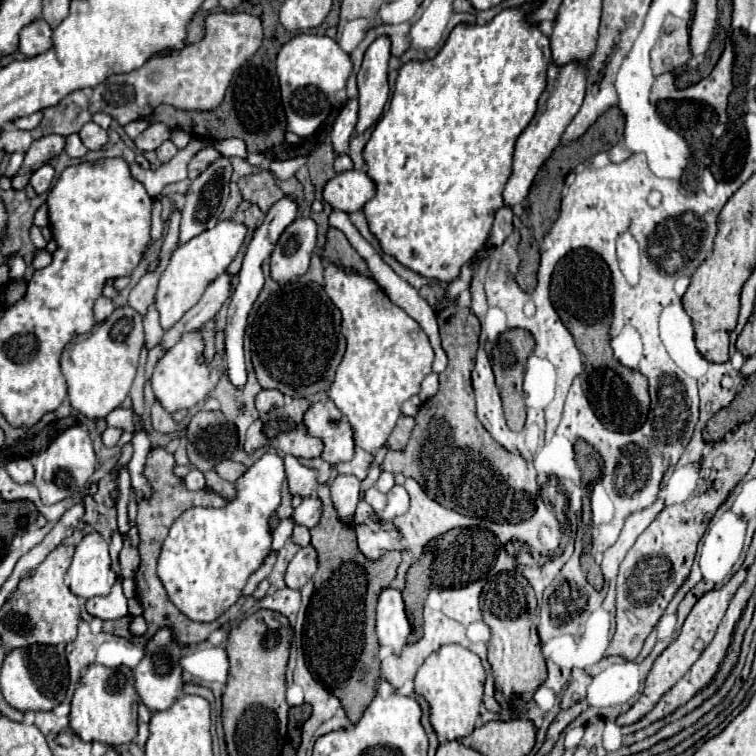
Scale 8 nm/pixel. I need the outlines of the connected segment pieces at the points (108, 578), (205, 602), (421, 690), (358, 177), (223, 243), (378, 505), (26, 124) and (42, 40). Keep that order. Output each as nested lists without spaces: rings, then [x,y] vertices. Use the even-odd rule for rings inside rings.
[[[87,534],[75,548],[71,568],[67,572],[67,586],[75,596],[93,598],[105,596],[115,584],[107,542],[101,534]]]
[[[265,452],[235,482],[239,500],[235,496],[223,508],[189,508],[173,522],[161,548],[157,576],[169,600],[189,620],[217,620],[237,602],[247,578],[271,554],[269,519],[276,515],[280,505],[283,482],[285,470],[281,454]]]
[[[459,644],[441,646],[437,652],[433,652],[423,662],[423,666],[419,668],[419,672],[415,676],[415,692],[425,696],[425,700],[431,706],[431,724],[433,724],[439,740],[461,740],[473,732],[473,728],[477,725],[478,716],[480,716],[483,682],[485,682],[485,670],[481,666],[479,656]]]
[[[364,169],[347,170],[331,178],[323,190],[323,198],[343,212],[357,212],[375,196],[375,182]]]
[[[219,220],[215,228],[201,232],[199,236],[195,236],[193,240],[189,240],[183,246],[179,246],[171,254],[171,260],[159,278],[159,288],[155,294],[155,306],[161,314],[163,330],[169,330],[175,322],[179,322],[181,316],[189,308],[193,308],[193,304],[197,304],[197,300],[203,296],[205,288],[229,268],[229,264],[237,256],[239,248],[243,246],[245,236],[247,236],[247,226],[243,222]]]
[[[371,488],[371,490],[365,494],[365,500],[373,506],[373,510],[375,510],[377,514],[381,514],[383,508],[387,506],[387,498],[385,498],[385,494],[381,494],[381,492],[375,490],[375,488]]]
[[[35,112],[35,114],[31,114],[31,116],[25,116],[25,118],[15,120],[13,124],[15,124],[17,128],[21,128],[21,130],[33,130],[33,128],[39,126],[41,118],[43,118],[43,114],[41,114],[41,112]]]
[[[41,18],[21,30],[19,52],[23,52],[27,58],[33,58],[33,56],[49,50],[49,44],[51,44],[51,28]]]

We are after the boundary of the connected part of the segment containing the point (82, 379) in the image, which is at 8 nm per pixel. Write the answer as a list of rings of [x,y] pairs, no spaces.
[[[131,306],[117,308],[107,320],[95,324],[89,334],[75,336],[61,356],[61,372],[67,380],[71,406],[87,418],[105,418],[121,406],[137,374],[143,342],[141,314]]]

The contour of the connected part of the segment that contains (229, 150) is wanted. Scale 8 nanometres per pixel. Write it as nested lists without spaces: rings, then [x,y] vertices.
[[[231,138],[231,140],[223,140],[223,142],[215,142],[213,144],[219,152],[225,152],[225,156],[239,156],[245,158],[247,156],[247,148],[245,142],[239,138]]]

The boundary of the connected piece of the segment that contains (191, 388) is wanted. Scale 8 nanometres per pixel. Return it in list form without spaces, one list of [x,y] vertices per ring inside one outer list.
[[[189,332],[189,334],[183,334],[181,342],[175,344],[169,352],[165,352],[163,358],[157,362],[153,378],[151,378],[151,386],[153,386],[155,400],[167,412],[175,412],[175,410],[181,410],[181,408],[191,408],[199,400],[205,400],[207,394],[215,388],[215,384],[219,380],[219,374],[221,374],[221,360],[219,360],[219,356],[215,356],[215,360],[211,364],[199,364],[197,362],[199,354],[203,354],[201,332]]]

